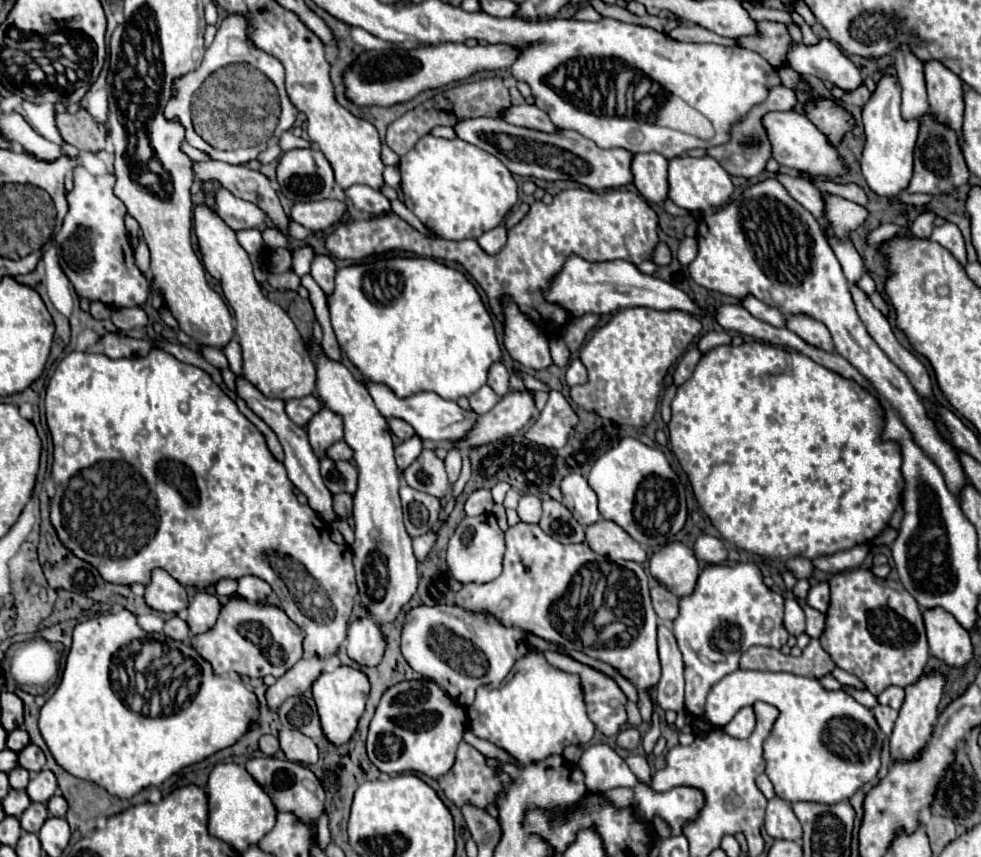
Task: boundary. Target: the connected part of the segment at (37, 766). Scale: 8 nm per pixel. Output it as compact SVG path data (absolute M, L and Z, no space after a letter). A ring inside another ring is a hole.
M28 744L22 752L18 752L18 762L22 768L26 768L30 772L38 772L38 770L42 770L46 758L36 744Z

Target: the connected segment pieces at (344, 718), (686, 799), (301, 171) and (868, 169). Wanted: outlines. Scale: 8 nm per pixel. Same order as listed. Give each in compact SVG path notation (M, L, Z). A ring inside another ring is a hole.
M338 666L334 672L324 672L316 678L316 682L312 684L312 694L318 706L320 726L328 742L332 742L334 746L344 746L352 738L358 726L358 718L364 712L368 692L370 692L370 684L368 684L366 674L348 666Z
M674 788L670 792L664 792L664 794L656 794L656 792L634 792L634 808L636 808L636 814L640 820L652 820L654 814L660 814L672 828L672 834L680 834L682 832L682 826L696 818L696 814L700 812L704 800L702 800L702 794L694 788Z
M288 150L278 162L278 182L294 202L330 198L334 172L320 150Z
M882 74L870 100L862 108L866 146L862 152L862 174L878 196L898 196L912 176L912 152L918 136L918 120L904 120L900 112L900 82L892 74Z

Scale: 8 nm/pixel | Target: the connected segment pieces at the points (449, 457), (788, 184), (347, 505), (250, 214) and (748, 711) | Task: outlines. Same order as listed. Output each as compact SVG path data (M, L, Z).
M458 448L448 450L446 454L446 472L448 472L448 480L454 484L460 476L460 466L462 466L462 452Z
M782 172L776 174L776 180L788 190L788 194L790 194L796 202L800 202L808 212L812 212L812 216L814 216L820 224L826 224L824 218L822 218L822 208L824 208L824 204L822 204L822 192L820 192L820 190L816 190L808 180L802 180L802 178L798 178L798 176L792 178L792 176L782 174Z
M336 494L334 496L334 512L338 512L338 516L342 520L346 520L352 514L352 494Z
M220 188L214 194L214 198L216 198L216 212L232 230L258 228L266 218L266 212L262 208L232 196L230 192L226 192L226 188Z
M747 706L743 707L742 710L738 710L736 716L726 726L722 726L720 730L734 736L734 738L746 738L754 730L754 724L756 724L754 710L752 706Z

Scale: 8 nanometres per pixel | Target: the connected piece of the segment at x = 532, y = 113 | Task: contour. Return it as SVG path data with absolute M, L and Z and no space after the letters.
M522 104L522 106L508 106L500 110L500 118L514 126L534 128L540 132L554 132L556 126L552 124L550 116L540 110L536 104Z

